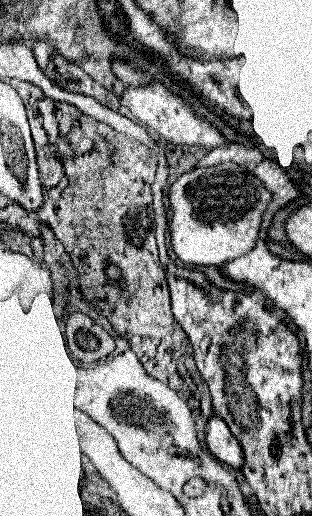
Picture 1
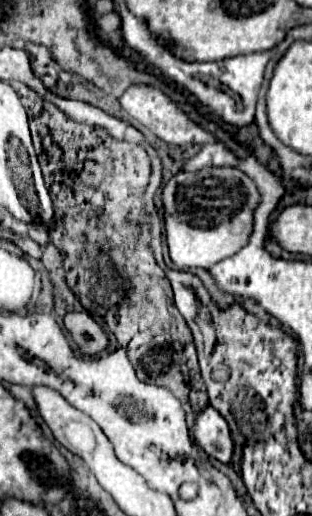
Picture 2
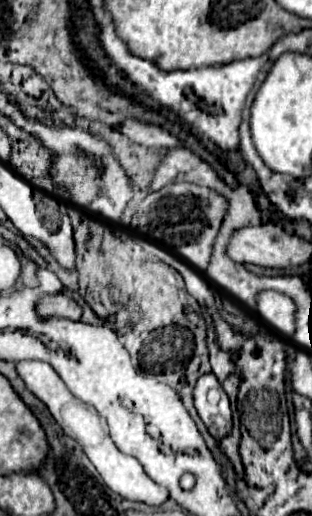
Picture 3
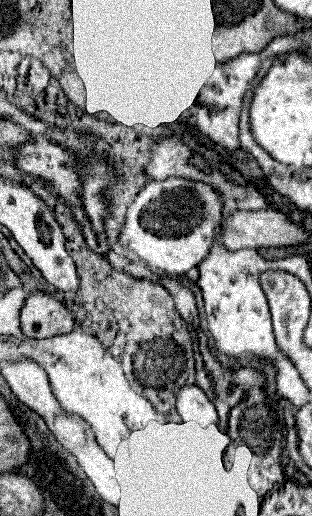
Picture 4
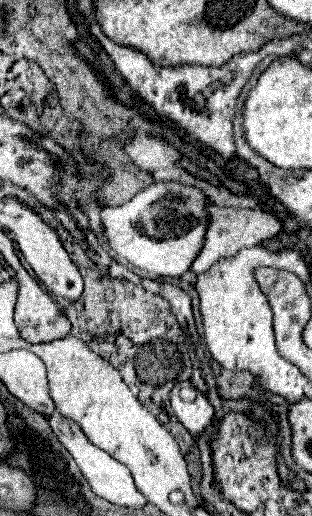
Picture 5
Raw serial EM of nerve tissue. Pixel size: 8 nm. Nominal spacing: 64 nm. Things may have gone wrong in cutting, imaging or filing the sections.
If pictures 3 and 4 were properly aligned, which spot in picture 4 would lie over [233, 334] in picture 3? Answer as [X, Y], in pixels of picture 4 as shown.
[223, 350]

